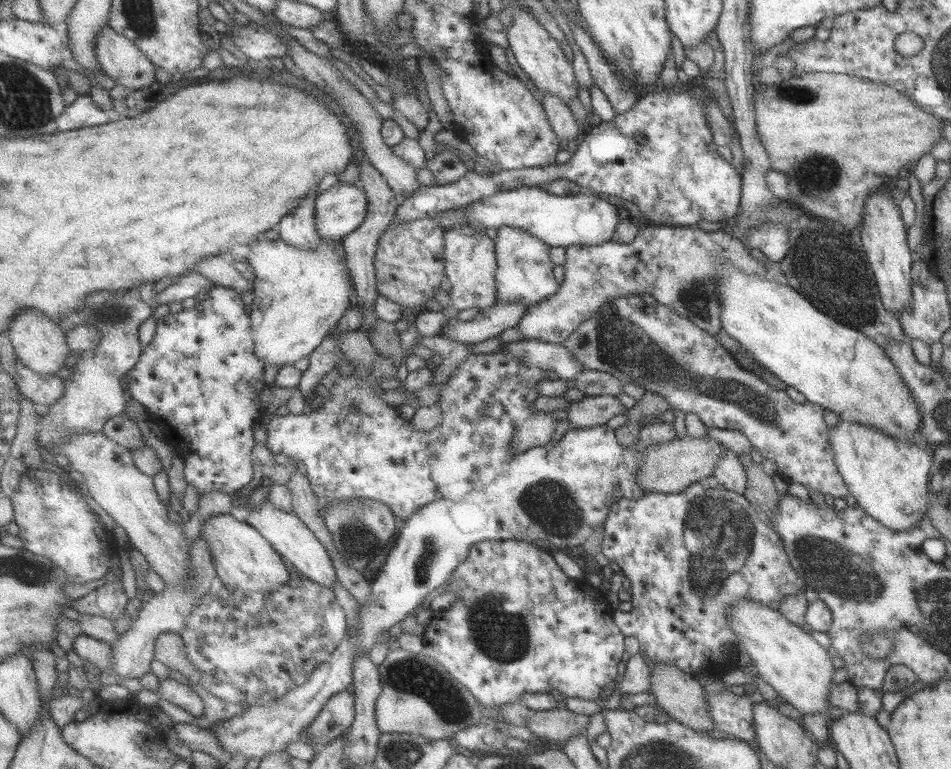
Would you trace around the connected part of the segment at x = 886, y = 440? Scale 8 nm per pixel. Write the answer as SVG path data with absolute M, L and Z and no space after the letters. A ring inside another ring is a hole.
M841 419L834 428L828 428L828 444L833 451L837 472L847 485L848 494L855 498L857 506L861 507L871 518L879 521L888 529L900 531L909 529L927 514L932 447L924 448L916 444L908 444L869 426L842 422Z

